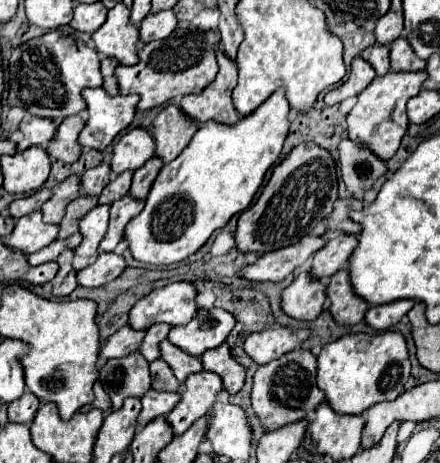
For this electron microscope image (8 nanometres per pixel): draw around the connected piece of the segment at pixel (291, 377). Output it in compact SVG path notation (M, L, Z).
M294 349L288 355L258 367L250 401L264 431L274 431L300 419L308 419L308 415L324 401L324 393L316 387L316 357L310 351Z

